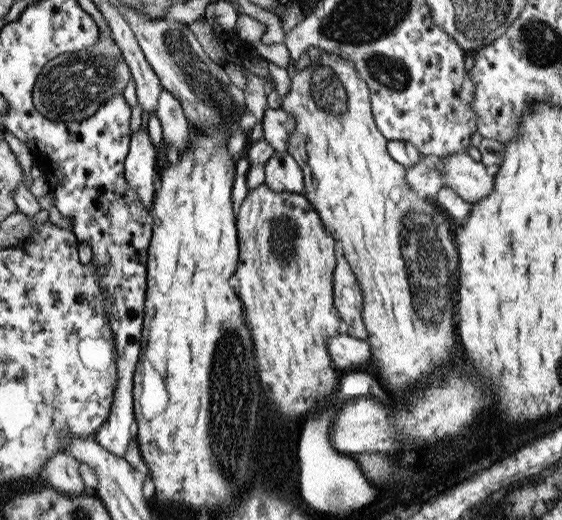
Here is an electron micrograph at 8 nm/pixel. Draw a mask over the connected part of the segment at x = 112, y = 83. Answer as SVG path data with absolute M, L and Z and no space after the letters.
M101 29L98 31L99 36L93 46L57 55L39 73L32 90L32 101L37 112L49 120L61 123L85 120L112 96L122 94L129 84L132 74L122 50Z

